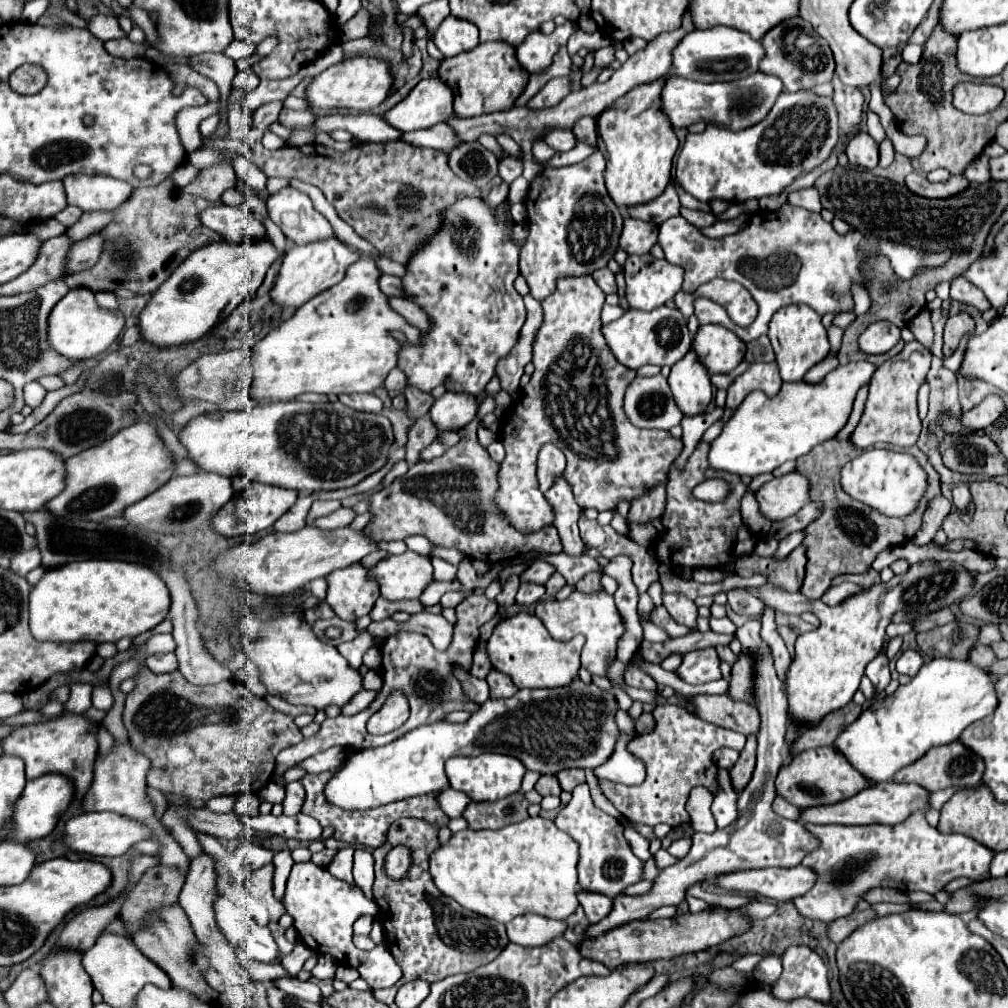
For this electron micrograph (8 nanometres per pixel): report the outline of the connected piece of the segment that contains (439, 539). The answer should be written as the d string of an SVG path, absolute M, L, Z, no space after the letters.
M473 419L459 431L459 445L433 461L419 461L411 465L409 471L391 487L371 495L371 513L375 515L367 525L371 537L377 541L403 541L411 535L423 535L435 545L459 549L467 557L489 565L527 551L563 551L553 525L539 529L537 533L517 533L517 529L513 529L509 521L493 509L493 493L499 489L497 473L501 465L491 459L485 447L479 445L477 427L479 419Z

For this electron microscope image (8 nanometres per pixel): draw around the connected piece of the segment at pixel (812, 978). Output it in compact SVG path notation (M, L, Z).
M789 947L783 955L783 973L777 983L771 985L771 993L777 999L809 997L829 1003L831 991L827 981L827 967L823 959L809 947Z

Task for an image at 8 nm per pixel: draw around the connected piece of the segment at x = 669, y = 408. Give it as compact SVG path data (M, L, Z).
M663 375L635 377L627 387L623 409L629 421L643 429L671 429L683 419Z

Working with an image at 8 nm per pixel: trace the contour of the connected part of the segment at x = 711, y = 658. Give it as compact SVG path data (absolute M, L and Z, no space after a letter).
M705 647L705 649L697 649L697 651L683 655L683 663L677 673L683 681L691 685L721 679L717 651L713 647Z

